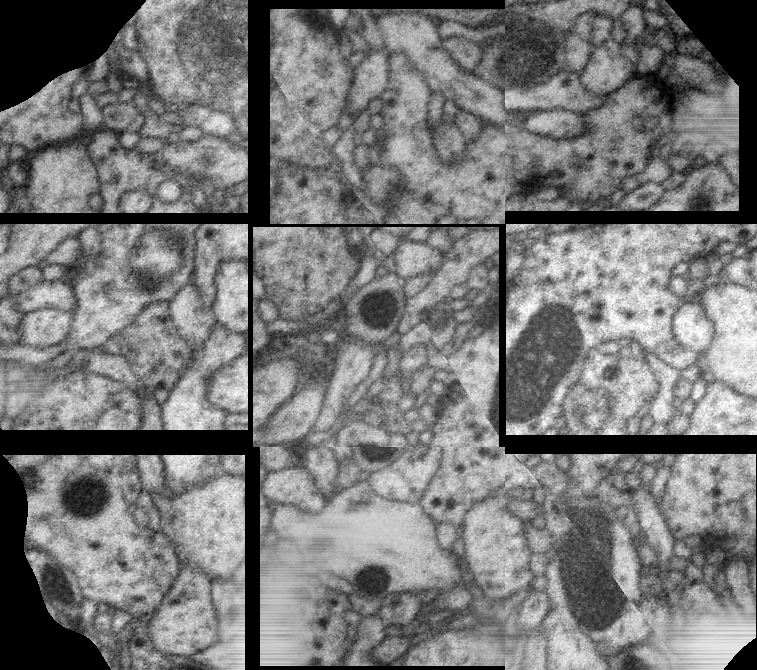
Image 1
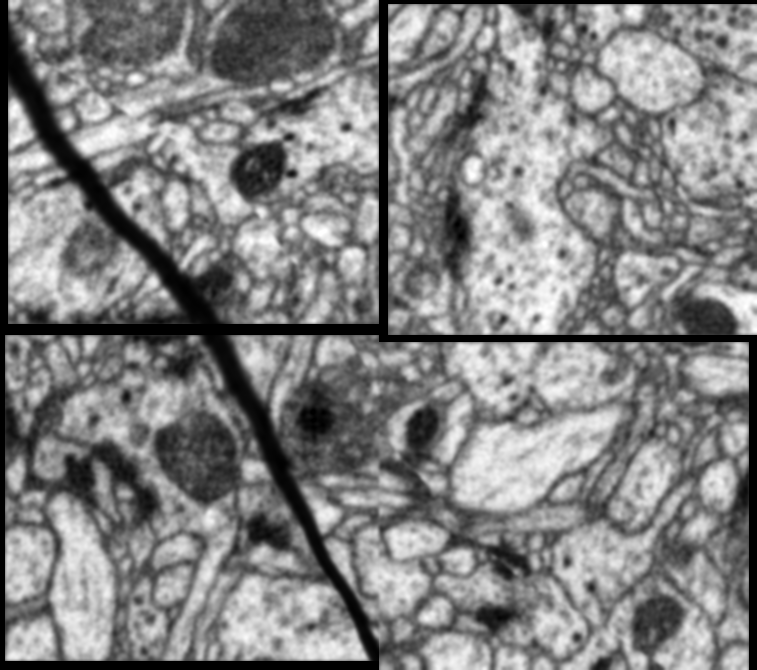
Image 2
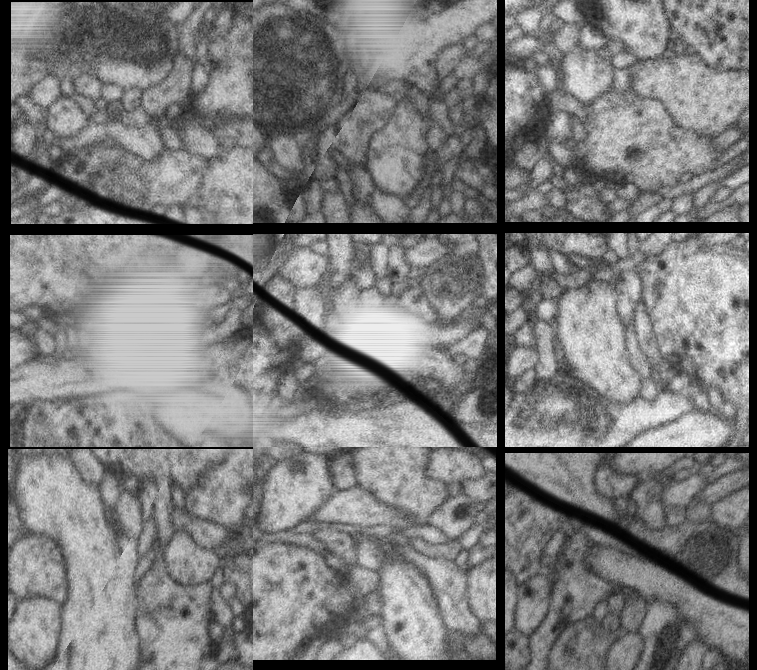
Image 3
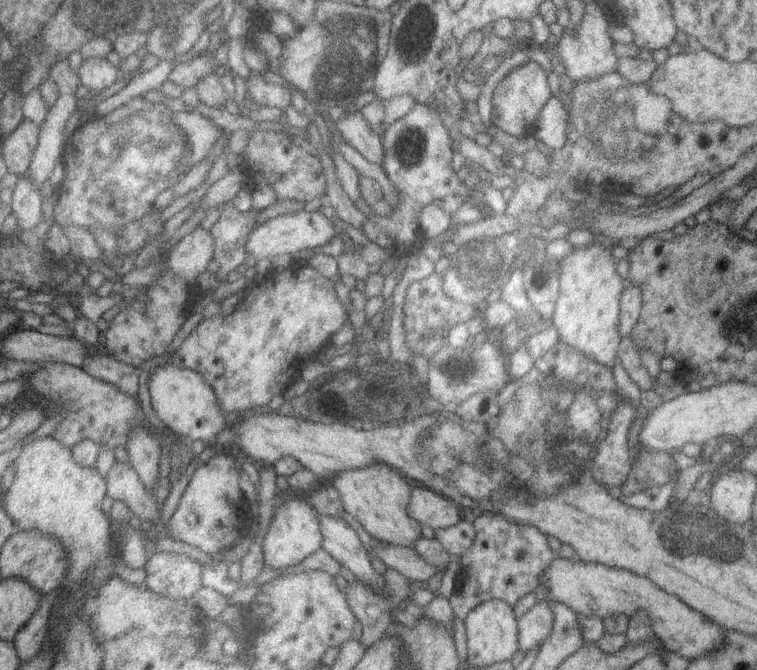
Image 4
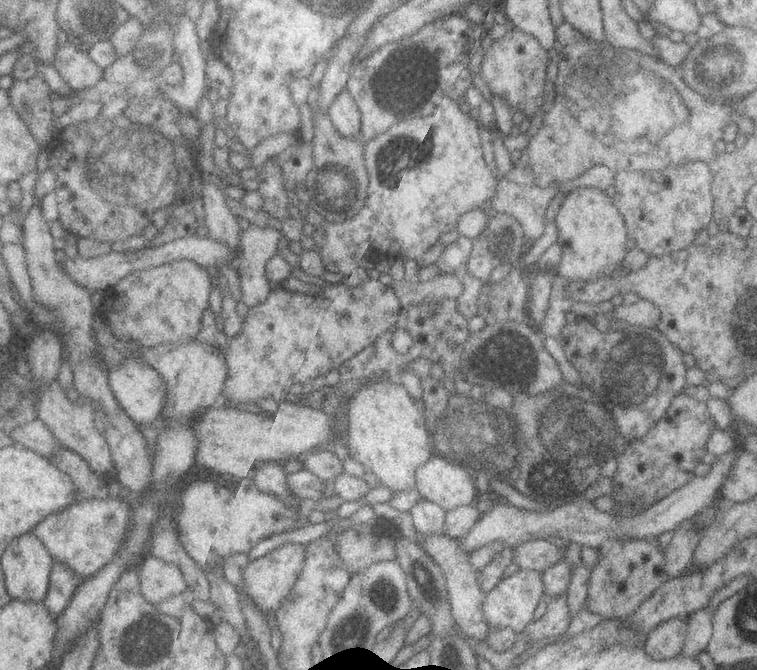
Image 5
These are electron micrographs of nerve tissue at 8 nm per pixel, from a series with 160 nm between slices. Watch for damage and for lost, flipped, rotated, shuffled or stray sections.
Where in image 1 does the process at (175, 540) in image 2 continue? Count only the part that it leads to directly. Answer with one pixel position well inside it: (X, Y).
(58, 295)

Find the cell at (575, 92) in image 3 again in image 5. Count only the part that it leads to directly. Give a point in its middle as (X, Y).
(580, 7)

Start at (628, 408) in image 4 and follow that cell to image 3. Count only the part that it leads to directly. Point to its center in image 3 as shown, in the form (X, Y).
(610, 485)

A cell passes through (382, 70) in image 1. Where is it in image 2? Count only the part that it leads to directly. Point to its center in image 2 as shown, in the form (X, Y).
(174, 196)

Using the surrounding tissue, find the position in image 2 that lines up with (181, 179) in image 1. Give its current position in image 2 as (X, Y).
(155, 373)

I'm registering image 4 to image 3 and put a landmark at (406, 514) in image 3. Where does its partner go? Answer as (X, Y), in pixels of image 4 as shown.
(396, 557)

